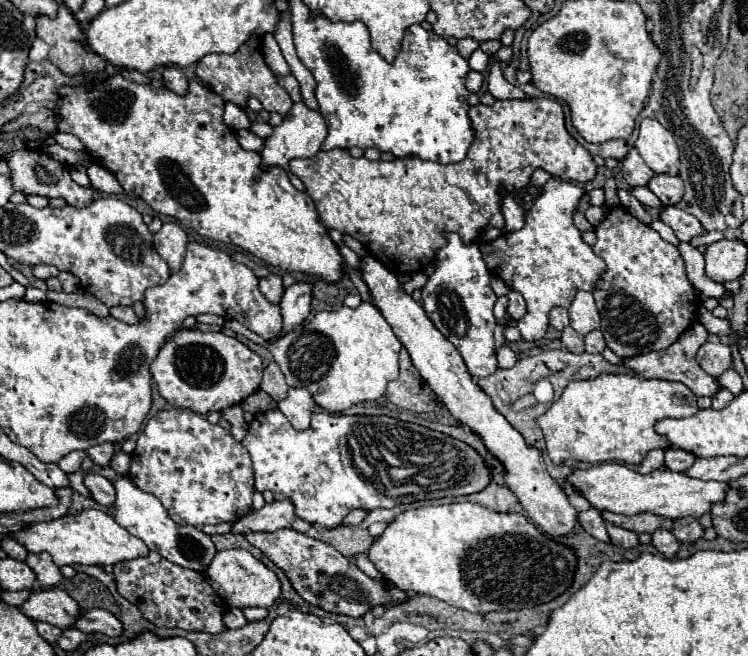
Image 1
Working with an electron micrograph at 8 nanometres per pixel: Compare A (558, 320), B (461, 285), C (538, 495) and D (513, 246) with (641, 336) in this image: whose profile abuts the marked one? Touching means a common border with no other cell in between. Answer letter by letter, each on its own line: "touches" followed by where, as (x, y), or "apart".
A: apart
B: apart
C: apart
D: touches (603, 262)

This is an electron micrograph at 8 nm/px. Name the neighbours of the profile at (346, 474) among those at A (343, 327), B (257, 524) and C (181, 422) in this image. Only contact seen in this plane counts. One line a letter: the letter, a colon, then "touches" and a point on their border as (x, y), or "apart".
A: touches (332, 412)
B: touches (291, 502)
C: touches (251, 462)

